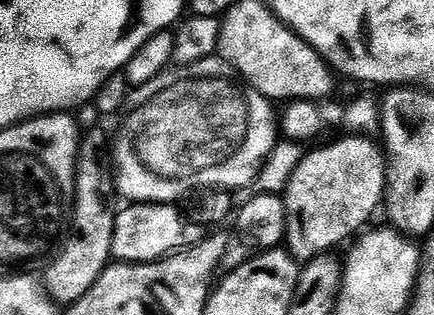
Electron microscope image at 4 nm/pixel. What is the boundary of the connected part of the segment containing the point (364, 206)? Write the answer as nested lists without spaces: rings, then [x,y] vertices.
[[[346,134],[343,136],[343,140],[338,140],[335,144],[326,144],[323,148],[316,149],[315,152],[312,152],[312,150],[307,151],[303,160],[299,162],[298,167],[292,174],[290,181],[286,184],[286,189],[284,191],[284,199],[286,201],[286,239],[284,244],[290,255],[299,262],[309,262],[316,259],[317,256],[324,256],[333,253],[335,251],[334,247],[336,247],[337,244],[344,243],[349,236],[355,235],[354,237],[357,237],[359,233],[367,227],[365,224],[373,218],[374,211],[376,211],[377,208],[379,211],[379,209],[383,207],[384,197],[386,194],[386,166],[388,163],[383,149],[379,147],[379,145],[377,148],[377,146],[372,142],[374,140],[367,138],[365,135]]]

